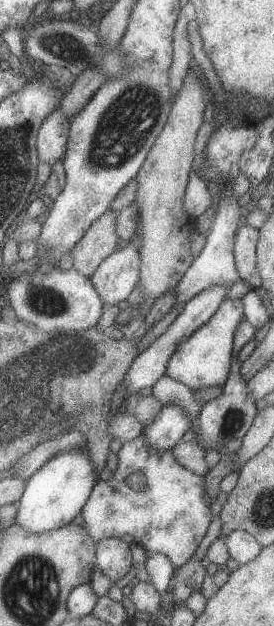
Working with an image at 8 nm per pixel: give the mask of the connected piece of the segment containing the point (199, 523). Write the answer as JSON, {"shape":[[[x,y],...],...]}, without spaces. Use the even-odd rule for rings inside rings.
{"shape":[[[138,434],[135,439],[125,441],[118,452],[118,464],[109,480],[97,480],[87,503],[82,509],[85,528],[96,541],[109,538],[120,538],[129,533],[134,541],[147,552],[157,552],[167,556],[176,569],[186,564],[194,555],[195,549],[209,529],[211,523],[211,504],[206,500],[204,477],[198,476],[190,469],[183,467],[171,448],[159,453],[152,452],[146,435]],[[135,471],[144,471],[147,487],[145,491],[135,491],[127,485],[127,476]]]}

